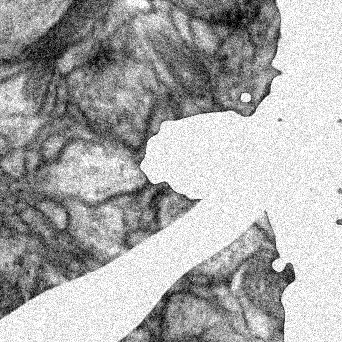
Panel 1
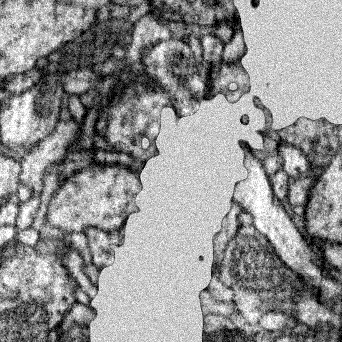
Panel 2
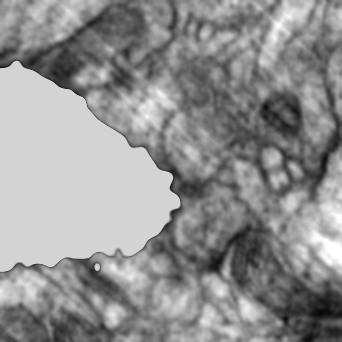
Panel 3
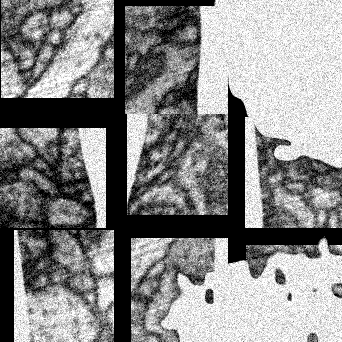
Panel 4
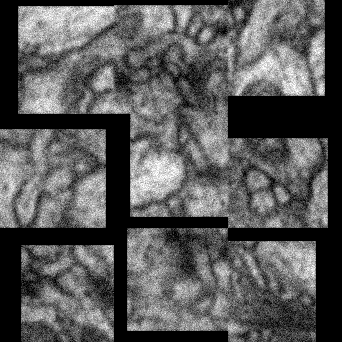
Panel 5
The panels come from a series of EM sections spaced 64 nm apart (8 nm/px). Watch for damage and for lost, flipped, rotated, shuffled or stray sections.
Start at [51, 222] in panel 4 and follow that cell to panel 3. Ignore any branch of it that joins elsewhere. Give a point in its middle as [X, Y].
[111, 309]

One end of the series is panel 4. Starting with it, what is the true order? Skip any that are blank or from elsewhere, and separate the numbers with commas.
4, 2, 1, 3, 5

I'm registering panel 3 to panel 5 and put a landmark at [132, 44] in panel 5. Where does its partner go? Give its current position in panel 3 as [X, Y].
[132, 40]

